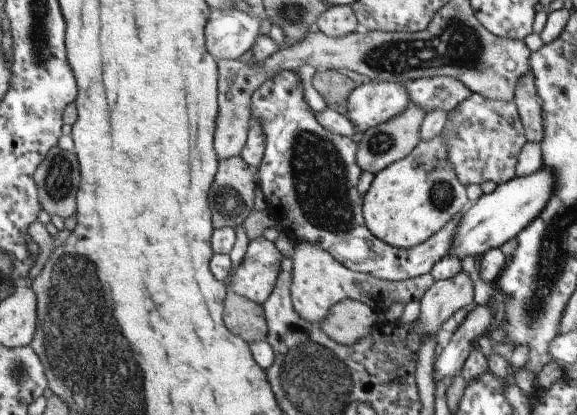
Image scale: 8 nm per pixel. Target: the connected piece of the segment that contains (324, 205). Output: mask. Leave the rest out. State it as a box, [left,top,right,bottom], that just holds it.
[252,71,465,282]

